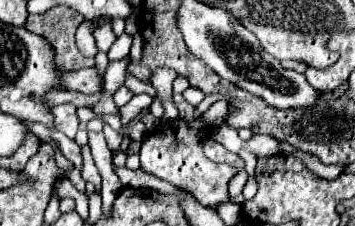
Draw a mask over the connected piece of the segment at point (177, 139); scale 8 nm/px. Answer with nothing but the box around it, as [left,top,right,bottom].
[140,93,238,207]

